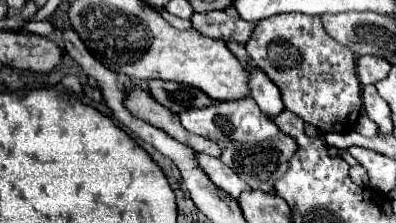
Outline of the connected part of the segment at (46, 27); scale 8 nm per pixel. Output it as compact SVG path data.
M29 22L23 27L23 30L40 34L40 36L52 36L54 34L54 26L50 22Z

